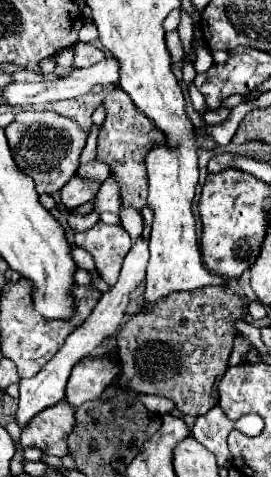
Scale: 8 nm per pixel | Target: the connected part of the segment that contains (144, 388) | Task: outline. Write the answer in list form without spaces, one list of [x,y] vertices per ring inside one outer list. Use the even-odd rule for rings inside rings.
[[[204,286],[194,292],[172,292],[154,306],[148,306],[144,312],[138,312],[130,318],[130,322],[124,324],[124,328],[118,332],[118,356],[122,362],[122,376],[118,380],[120,386],[128,386],[140,394],[158,394],[176,404],[176,408],[182,414],[190,416],[202,416],[210,408],[218,404],[218,384],[228,368],[228,358],[234,346],[236,330],[232,328],[232,322],[236,318],[242,318],[244,306],[242,300],[228,288],[228,286]],[[162,306],[190,306],[190,312],[186,308],[186,316],[182,316],[182,310],[176,310],[174,314],[162,318],[156,316],[156,308]]]

